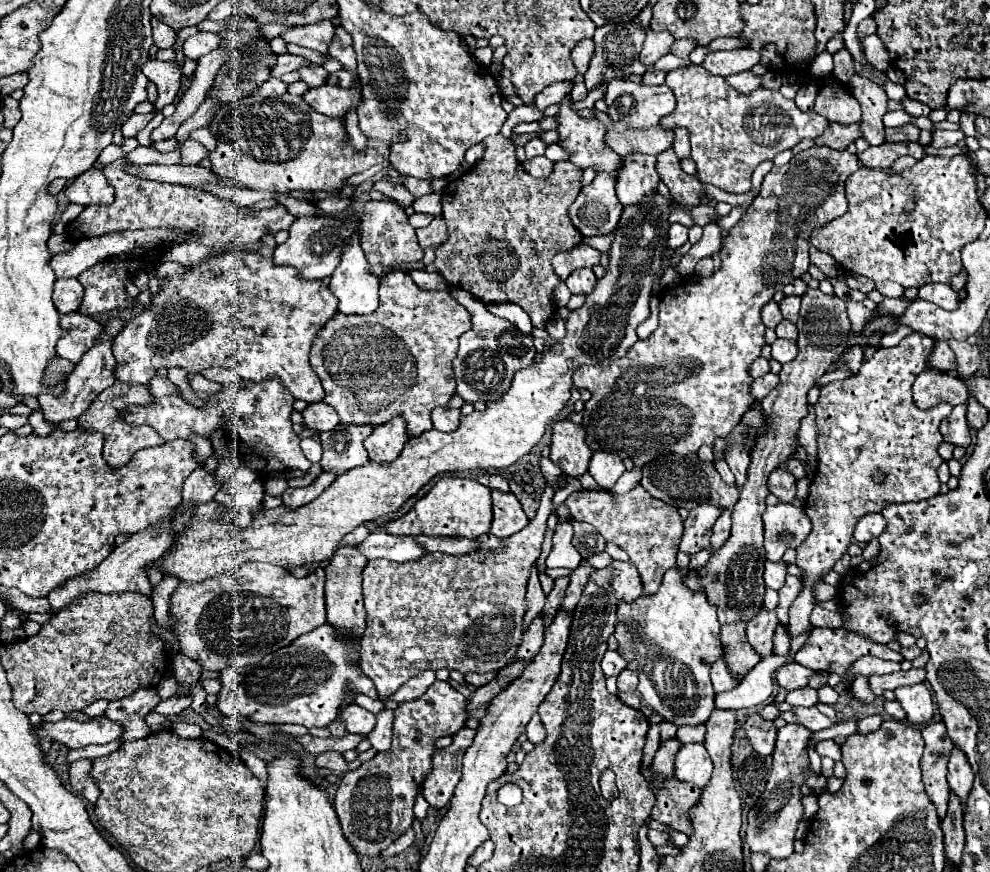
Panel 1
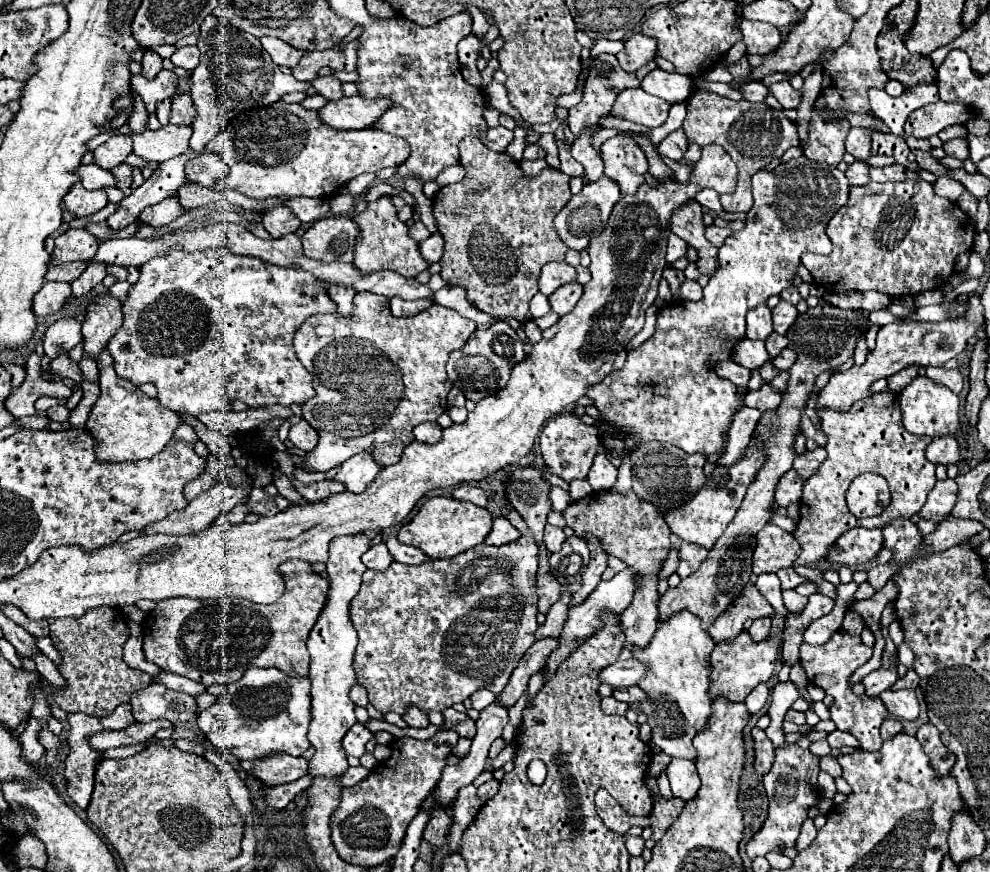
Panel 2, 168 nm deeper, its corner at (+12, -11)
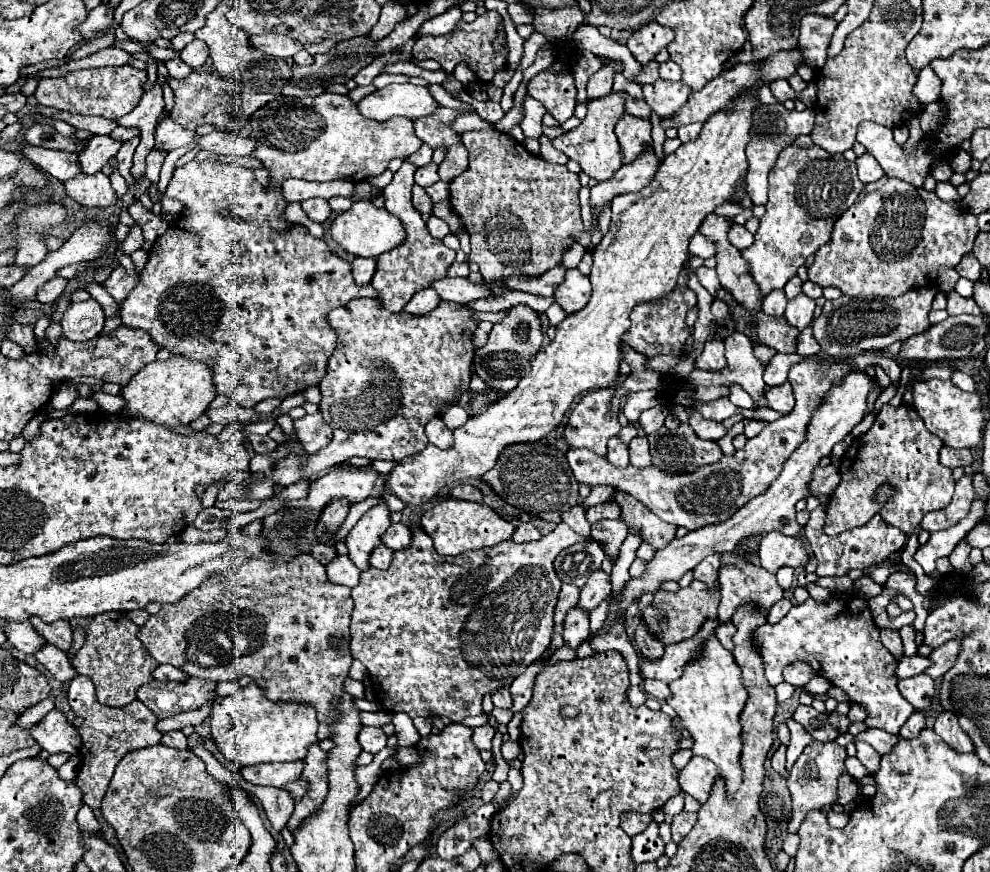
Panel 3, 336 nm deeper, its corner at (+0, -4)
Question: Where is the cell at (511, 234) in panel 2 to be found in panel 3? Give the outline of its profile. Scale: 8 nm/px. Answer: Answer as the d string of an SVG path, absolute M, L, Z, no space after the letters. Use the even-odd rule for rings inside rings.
M498 130L464 132L462 144L468 150L470 166L450 182L450 204L472 238L468 260L480 266L486 284L496 284L494 296L502 296L510 288L500 288L500 280L508 276L542 276L562 262L564 252L574 244L574 236L584 230L578 202L580 180L564 164L552 164L540 156L532 156L510 134Z

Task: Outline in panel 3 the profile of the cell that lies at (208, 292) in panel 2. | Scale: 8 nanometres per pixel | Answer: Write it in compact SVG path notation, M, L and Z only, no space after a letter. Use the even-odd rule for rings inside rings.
M192 160L186 166L174 170L172 180L170 180L164 196L180 198L180 202L192 210L192 216L180 216L180 220L172 222L168 226L168 230L154 242L154 246L150 250L150 258L148 258L144 270L140 272L136 288L122 302L122 308L120 308L122 324L128 326L128 328L148 332L152 342L160 350L166 348L174 356L184 356L188 360L208 364L208 368L212 370L216 394L218 396L226 394L226 396L230 396L232 402L236 402L244 408L252 408L260 400L266 400L266 398L280 398L282 400L290 394L304 392L310 386L318 386L324 380L324 376L328 374L326 372L326 360L328 360L328 356L330 356L330 352L334 350L334 344L336 344L336 334L326 324L328 312L336 306L344 306L346 302L350 302L354 298L362 298L362 296L378 298L376 290L372 286L356 286L354 278L352 278L352 272L350 272L350 264L346 260L332 254L330 248L326 246L326 242L320 240L320 238L314 238L302 224L284 220L282 212L286 208L286 202L284 202L280 190L262 190L260 182L254 178L250 168L244 168L244 166L238 166L238 164L218 164L218 162L196 162L196 160ZM224 208L232 210L238 216L238 220L222 216L220 210L224 210Z

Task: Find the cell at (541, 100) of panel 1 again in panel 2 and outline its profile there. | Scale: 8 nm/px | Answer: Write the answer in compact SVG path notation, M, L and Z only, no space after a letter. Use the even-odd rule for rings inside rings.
M580 81L578 83L578 87L576 87L576 91L574 93L568 93L568 95L562 95L560 97L560 101L558 101L558 107L574 107L574 105L578 105L580 103L580 99L582 99L582 95L584 95L584 81Z

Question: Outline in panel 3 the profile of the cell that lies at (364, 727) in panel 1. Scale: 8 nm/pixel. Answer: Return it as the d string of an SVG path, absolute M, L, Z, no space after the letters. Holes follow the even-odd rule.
M364 726L358 734L358 742L362 746L362 750L376 754L386 746L386 734L382 732L382 728L374 728L374 726Z

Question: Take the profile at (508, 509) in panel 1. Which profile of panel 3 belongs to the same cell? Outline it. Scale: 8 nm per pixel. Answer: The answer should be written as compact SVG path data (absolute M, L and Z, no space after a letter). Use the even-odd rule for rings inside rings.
M522 522L518 524L518 528L512 534L514 542L528 542L528 540L538 540L540 532L536 530L536 526L532 522Z

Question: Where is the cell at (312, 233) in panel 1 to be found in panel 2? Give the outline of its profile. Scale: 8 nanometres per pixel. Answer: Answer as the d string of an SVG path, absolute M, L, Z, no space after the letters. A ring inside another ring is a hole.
M330 215L312 223L304 231L304 253L324 263L352 263L358 235L360 227L350 215Z

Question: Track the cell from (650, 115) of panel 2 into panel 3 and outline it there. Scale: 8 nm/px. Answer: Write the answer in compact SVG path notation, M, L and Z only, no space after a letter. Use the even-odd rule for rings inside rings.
M656 80L654 84L644 84L644 100L662 120L674 116L690 96L690 88L684 82L664 82Z

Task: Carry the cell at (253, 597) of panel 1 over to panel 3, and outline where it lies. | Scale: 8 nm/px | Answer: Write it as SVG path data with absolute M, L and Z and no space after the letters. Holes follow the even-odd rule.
M300 554L296 558L292 558L290 562L284 564L276 564L274 560L252 560L242 564L238 570L232 570L226 578L224 576L212 576L210 580L206 580L200 588L194 588L192 592L188 592L184 596L184 600L178 600L176 604L164 604L162 610L154 616L148 618L148 622L142 626L142 630L138 632L138 638L142 640L144 648L148 650L148 654L152 658L156 658L160 664L172 664L180 670L186 670L190 676L194 678L204 678L204 680L212 680L212 682L226 682L226 680L238 680L240 676L250 676L254 680L266 680L264 688L270 700L298 700L298 702L310 702L316 712L318 712L318 738L324 740L330 736L328 730L328 722L334 718L332 712L328 712L330 702L342 694L342 684L348 678L348 668L352 664L352 656L348 652L348 644L344 644L344 648L340 650L332 650L332 646L328 644L330 636L348 636L348 626L350 626L350 612L354 608L352 596L350 596L350 588L342 586L342 584L332 584L326 576L326 566L320 564L316 558L312 558L312 554Z

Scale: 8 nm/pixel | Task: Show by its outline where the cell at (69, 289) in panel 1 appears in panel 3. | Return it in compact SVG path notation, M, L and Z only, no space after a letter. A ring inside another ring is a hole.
M56 276L56 278L48 280L42 288L38 288L38 294L36 294L38 302L42 302L42 304L56 302L56 300L64 294L66 284L68 284L68 280L66 280L66 278L60 278L60 276Z

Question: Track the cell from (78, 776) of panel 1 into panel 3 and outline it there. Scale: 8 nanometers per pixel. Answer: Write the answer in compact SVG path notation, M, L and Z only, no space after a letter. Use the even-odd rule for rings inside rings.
M76 676L76 680L70 682L68 704L76 716L84 718L82 726L78 728L82 746L80 746L80 770L74 782L82 790L82 800L90 808L100 808L102 794L106 792L120 758L134 748L144 748L160 742L160 732L156 730L158 720L154 712L150 712L140 700L134 700L124 708L110 708L100 704L94 696L92 680L88 680L86 676Z

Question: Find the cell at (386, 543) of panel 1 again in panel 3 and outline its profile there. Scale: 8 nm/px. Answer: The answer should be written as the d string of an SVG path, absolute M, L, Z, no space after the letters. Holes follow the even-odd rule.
M380 544L380 546L372 552L372 556L370 556L370 564L372 564L374 568L388 570L388 566L392 564L392 556L394 556L394 550L390 550L388 546Z

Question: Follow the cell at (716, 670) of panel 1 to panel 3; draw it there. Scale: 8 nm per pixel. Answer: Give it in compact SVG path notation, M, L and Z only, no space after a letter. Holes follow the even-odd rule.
M842 594L838 598L824 604L808 598L804 604L794 606L778 624L762 624L754 630L754 646L762 656L766 680L770 686L780 684L782 670L796 660L804 660L816 674L822 674L834 686L842 688L850 702L864 706L868 714L864 720L866 726L898 734L914 708L896 688L896 660L882 646L866 600L856 594L848 594L848 598Z

